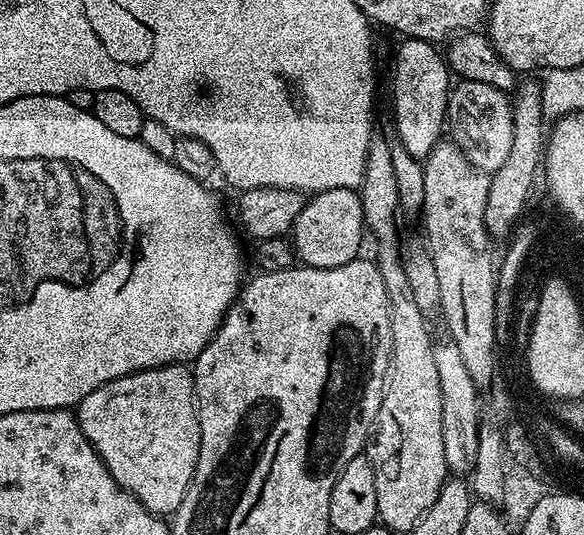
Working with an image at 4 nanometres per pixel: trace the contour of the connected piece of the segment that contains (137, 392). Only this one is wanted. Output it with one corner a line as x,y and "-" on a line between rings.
168,363
166,367
152,367
107,381
107,385
99,385
99,389
83,397
75,414
87,441
124,491
134,495
152,515
169,517
179,509
193,480
201,444
193,373
188,366

